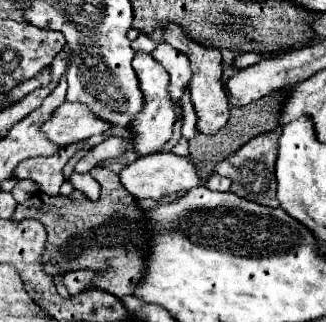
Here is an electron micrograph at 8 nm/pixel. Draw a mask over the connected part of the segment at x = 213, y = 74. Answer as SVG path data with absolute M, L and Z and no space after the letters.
M167 23L163 29L163 39L171 47L175 47L177 51L185 53L191 61L193 77L189 83L189 89L191 89L191 101L197 111L197 129L203 133L219 131L229 119L229 103L227 103L227 95L223 93L223 85L221 85L221 67L219 67L221 65L221 51L197 43L195 39L189 37L189 33L185 33L185 29L179 23Z

